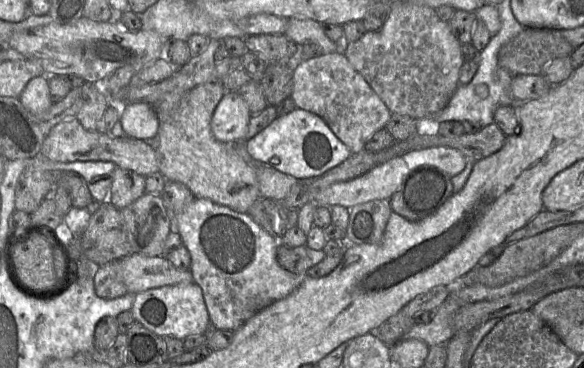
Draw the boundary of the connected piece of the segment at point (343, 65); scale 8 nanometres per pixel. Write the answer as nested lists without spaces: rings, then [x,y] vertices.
[[[341,51],[302,58],[293,65],[293,87],[291,97],[296,107],[310,111],[323,118],[335,135],[347,145],[352,153],[365,150],[366,142],[380,129],[386,127],[392,112],[372,89],[364,77],[351,65]]]

